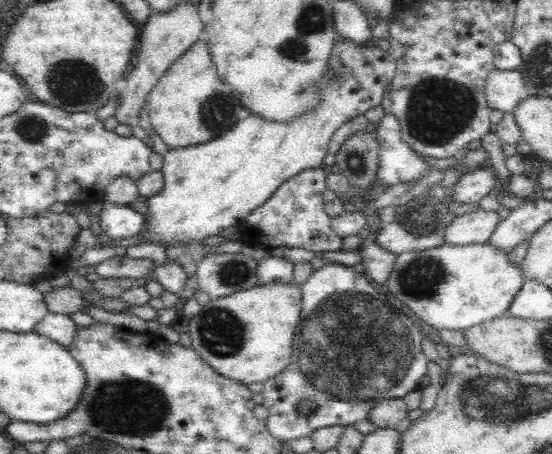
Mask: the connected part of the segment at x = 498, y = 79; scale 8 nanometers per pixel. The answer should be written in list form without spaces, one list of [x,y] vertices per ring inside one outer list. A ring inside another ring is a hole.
[[[494,70],[485,82],[485,97],[491,109],[513,112],[516,105],[529,95],[523,74],[518,70]]]

